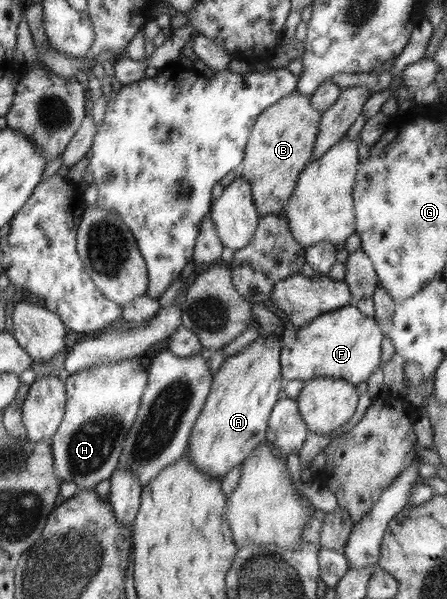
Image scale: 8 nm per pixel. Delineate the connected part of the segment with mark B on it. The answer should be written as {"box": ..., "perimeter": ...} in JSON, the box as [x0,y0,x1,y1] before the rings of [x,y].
{"box":[239,90,322,216],"perimeter":[[[296,90],[293,94],[281,98],[274,106],[268,107],[254,123],[246,145],[245,161],[239,168],[239,174],[250,181],[254,203],[261,216],[282,214],[286,203],[294,196],[294,190],[302,172],[313,159],[311,153],[314,153],[314,146],[317,145],[317,131],[320,130],[317,129],[317,125],[320,125],[321,119],[322,112],[313,106],[310,96],[301,95]]]}

